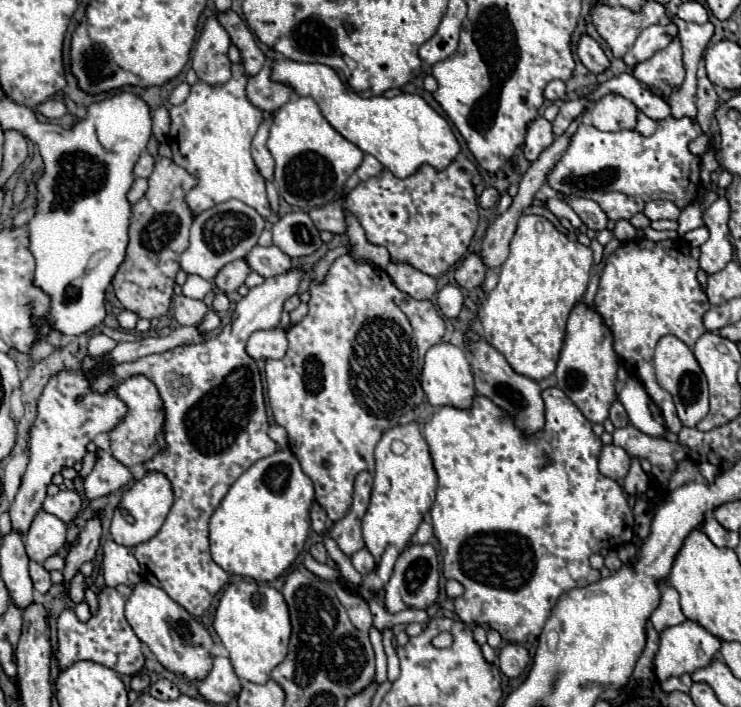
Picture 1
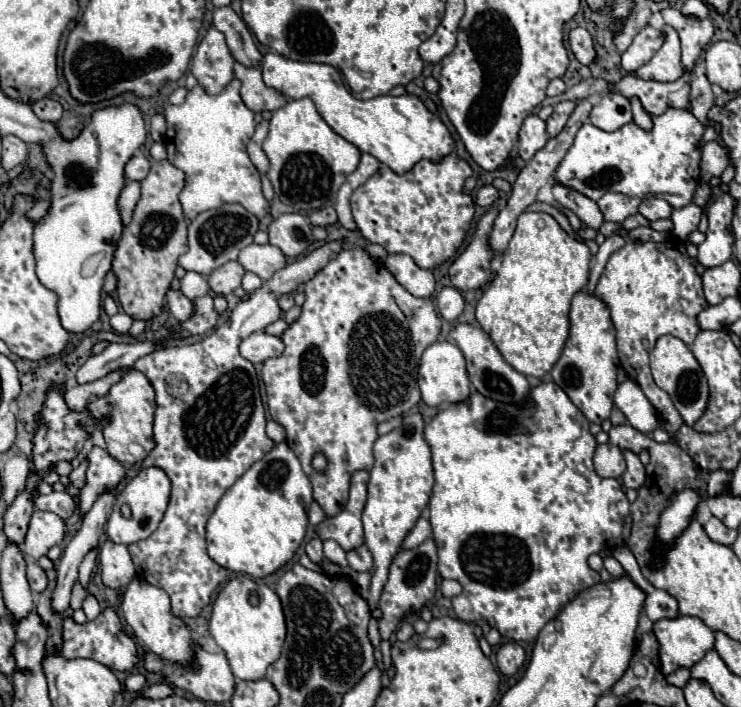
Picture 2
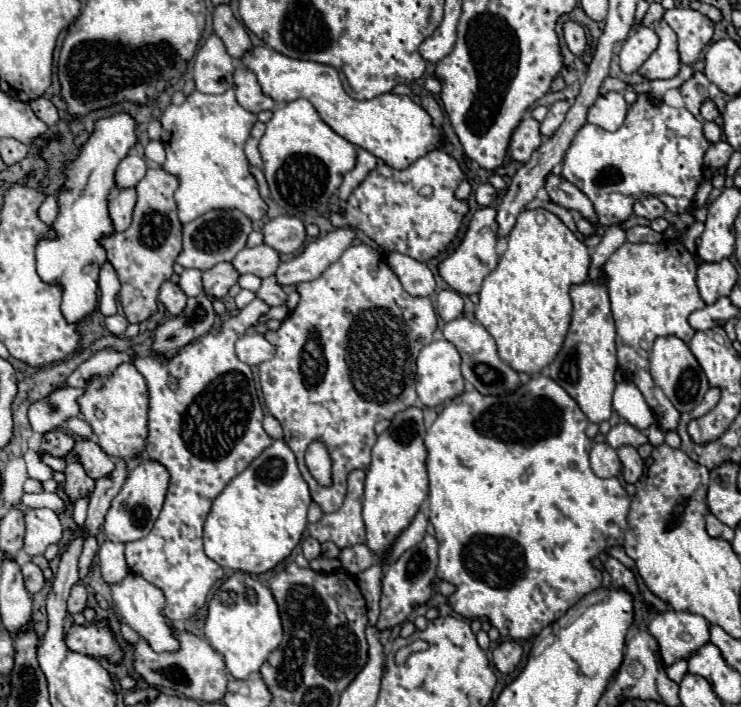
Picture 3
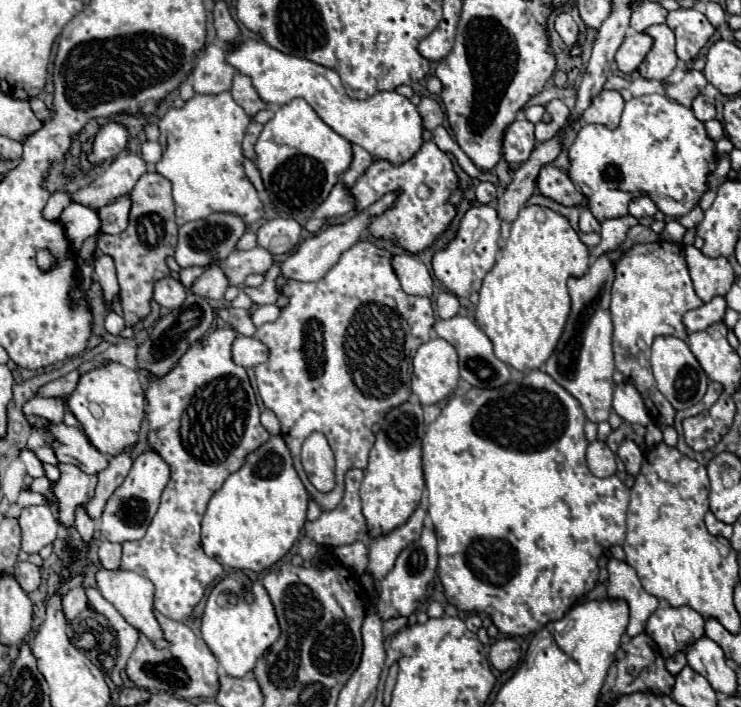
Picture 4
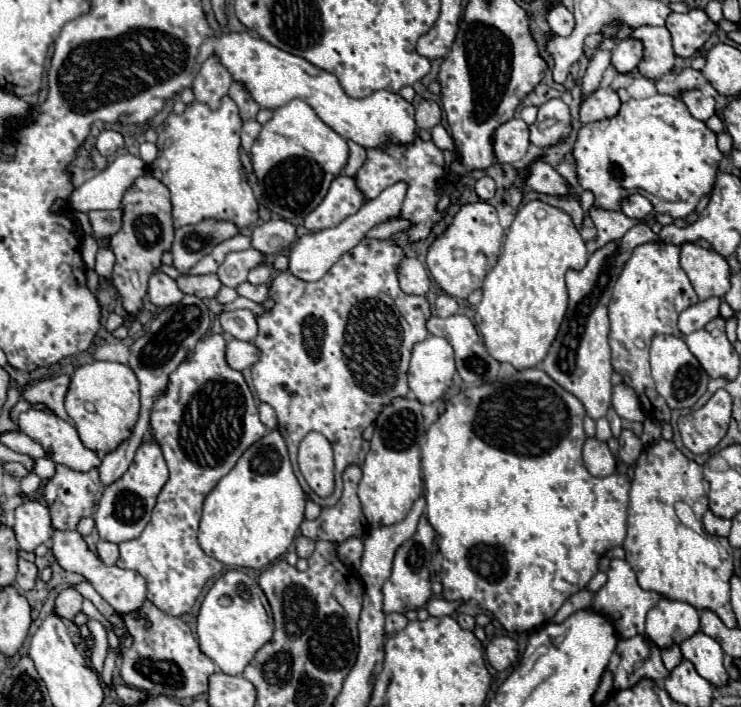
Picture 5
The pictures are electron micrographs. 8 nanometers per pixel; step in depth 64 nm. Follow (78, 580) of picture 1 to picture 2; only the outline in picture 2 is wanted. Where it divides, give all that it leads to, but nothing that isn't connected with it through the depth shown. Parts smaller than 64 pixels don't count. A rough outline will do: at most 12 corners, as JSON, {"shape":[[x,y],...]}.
{"shape":[[80,582],[72,588],[72,610],[82,608],[86,594]]}

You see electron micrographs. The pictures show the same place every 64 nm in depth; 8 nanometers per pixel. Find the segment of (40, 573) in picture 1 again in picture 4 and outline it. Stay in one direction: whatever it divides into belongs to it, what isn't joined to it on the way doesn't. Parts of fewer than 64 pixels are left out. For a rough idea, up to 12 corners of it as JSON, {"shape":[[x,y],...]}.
{"shape":[[18,562],[18,584],[34,592],[40,584],[40,568]]}

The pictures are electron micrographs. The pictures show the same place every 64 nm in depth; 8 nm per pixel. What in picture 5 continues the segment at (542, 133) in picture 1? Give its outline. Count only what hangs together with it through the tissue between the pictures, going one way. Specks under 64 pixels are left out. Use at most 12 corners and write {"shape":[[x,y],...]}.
{"shape":[[520,118],[492,134],[496,162],[518,162],[530,146]]}

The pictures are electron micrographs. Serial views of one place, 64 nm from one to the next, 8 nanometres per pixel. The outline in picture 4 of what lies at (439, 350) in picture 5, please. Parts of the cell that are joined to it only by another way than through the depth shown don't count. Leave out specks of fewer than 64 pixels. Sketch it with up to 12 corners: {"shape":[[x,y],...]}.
{"shape":[[438,337],[412,360],[412,392],[438,404],[460,380],[454,346]]}

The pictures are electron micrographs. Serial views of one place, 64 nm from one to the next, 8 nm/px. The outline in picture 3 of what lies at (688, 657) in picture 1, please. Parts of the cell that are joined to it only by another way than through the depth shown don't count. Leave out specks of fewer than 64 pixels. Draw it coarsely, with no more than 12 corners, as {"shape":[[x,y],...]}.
{"shape":[[688,610],[656,612],[648,632],[666,666],[710,640]]}

